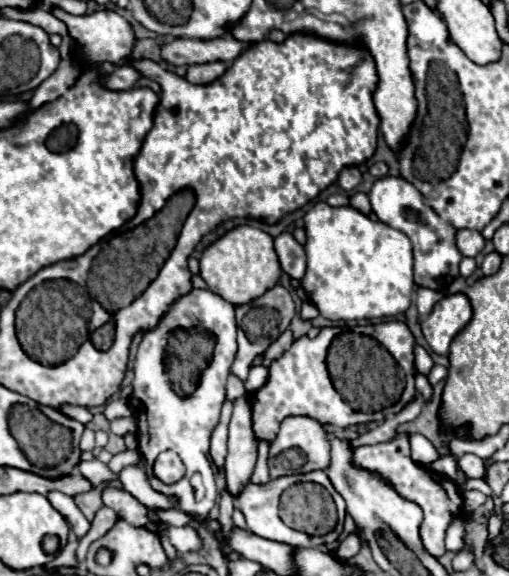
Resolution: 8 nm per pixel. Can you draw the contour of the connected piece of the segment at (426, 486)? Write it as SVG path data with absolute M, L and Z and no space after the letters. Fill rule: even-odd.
M398 432L392 440L374 444L374 446L358 446L354 450L354 462L358 466L368 470L378 470L386 480L394 482L394 488L398 494L410 498L412 502L418 502L418 506L424 510L424 522L422 522L422 542L426 550L434 556L442 556L446 552L444 548L444 532L450 524L450 516L458 516L464 506L462 492L456 488L456 484L444 476L434 474L428 466L416 464L410 458L410 438L406 432Z

